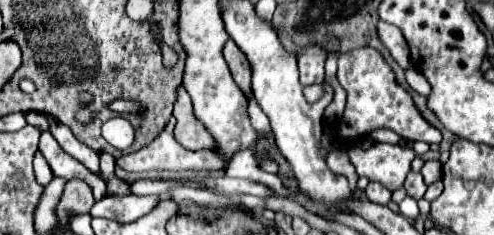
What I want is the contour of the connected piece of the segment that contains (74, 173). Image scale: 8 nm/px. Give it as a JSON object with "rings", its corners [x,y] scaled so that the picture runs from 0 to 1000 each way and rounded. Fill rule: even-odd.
{"rings":[[[89,562],[81,579],[81,647],[93,672],[111,753],[134,757],[138,770],[158,757],[170,766],[186,800],[190,830],[192,821],[215,821],[215,787],[206,757],[186,740],[162,689],[150,698],[146,664],[121,630],[121,613],[101,562]]]}

